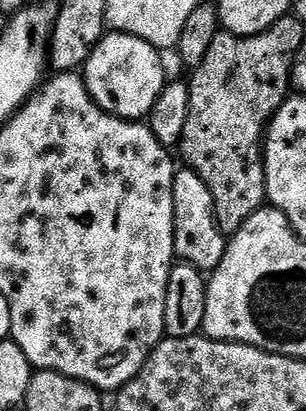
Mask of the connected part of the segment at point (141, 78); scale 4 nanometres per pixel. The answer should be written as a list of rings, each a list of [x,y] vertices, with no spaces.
[[[140,37],[120,39],[117,45],[111,45],[108,41],[100,41],[82,66],[84,84],[87,85],[93,99],[107,113],[113,113],[115,117],[122,117],[125,121],[147,118],[166,84],[164,65],[160,62],[161,50]]]

